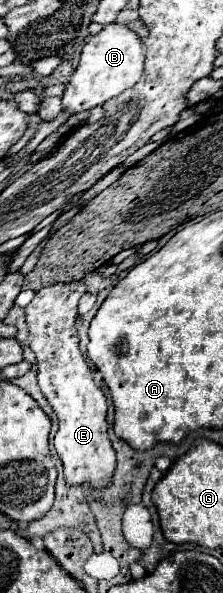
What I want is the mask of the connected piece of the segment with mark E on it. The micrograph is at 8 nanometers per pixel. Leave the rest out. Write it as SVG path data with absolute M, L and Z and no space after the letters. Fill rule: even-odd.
M67 282L67 284L55 284L39 290L31 304L25 306L27 312L27 326L29 326L29 340L27 344L37 356L37 372L39 372L39 386L49 404L53 406L57 418L59 418L59 430L55 434L55 450L63 462L63 476L67 486L83 486L87 484L93 490L103 490L111 484L111 474L115 470L115 450L111 446L111 440L107 436L107 398L103 396L103 390L93 382L91 370L79 350L79 336L75 328L75 316L77 316L77 304L79 298L87 292L87 286L83 282Z

